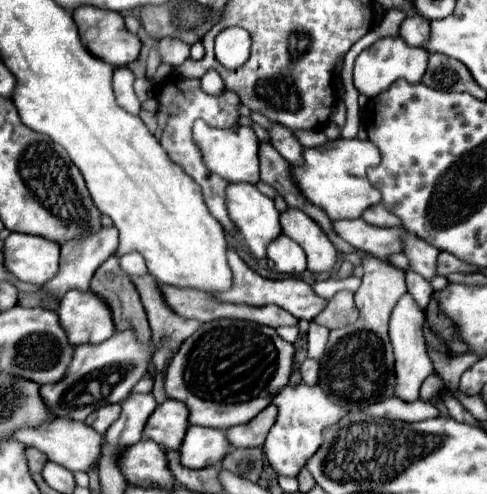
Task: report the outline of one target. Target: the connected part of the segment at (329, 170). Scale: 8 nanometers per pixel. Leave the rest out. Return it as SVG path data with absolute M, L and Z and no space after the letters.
M338 138L318 148L304 150L304 168L294 168L294 178L302 194L316 206L320 206L332 220L352 220L360 218L370 206L380 204L380 192L372 186L366 176L356 176L356 172L368 172L368 168L380 162L380 150L370 140L344 140Z

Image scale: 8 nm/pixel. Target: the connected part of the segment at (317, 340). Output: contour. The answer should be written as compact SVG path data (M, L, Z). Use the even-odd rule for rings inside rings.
M310 322L310 330L308 330L308 358L312 360L322 360L324 356L324 344L328 342L328 328Z

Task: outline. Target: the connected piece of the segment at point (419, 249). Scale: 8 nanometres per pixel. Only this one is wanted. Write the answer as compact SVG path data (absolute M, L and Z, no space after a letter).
M406 234L404 254L410 258L410 268L418 272L424 280L432 280L436 276L436 260L440 252L434 246L414 234Z

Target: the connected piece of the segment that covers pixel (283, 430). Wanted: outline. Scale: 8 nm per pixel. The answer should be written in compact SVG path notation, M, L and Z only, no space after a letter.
M304 380L294 386L286 384L274 396L272 404L278 408L278 418L266 436L264 450L274 472L282 476L296 476L324 442L324 430L328 430L332 424L338 424L348 414L348 410L336 404L336 400L328 400L328 396L324 396L320 384L308 386Z

